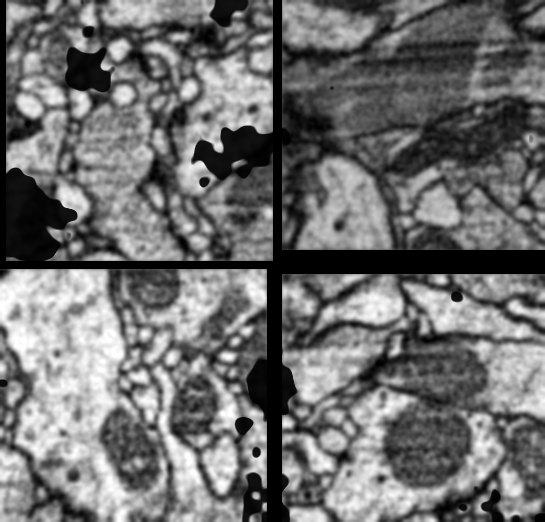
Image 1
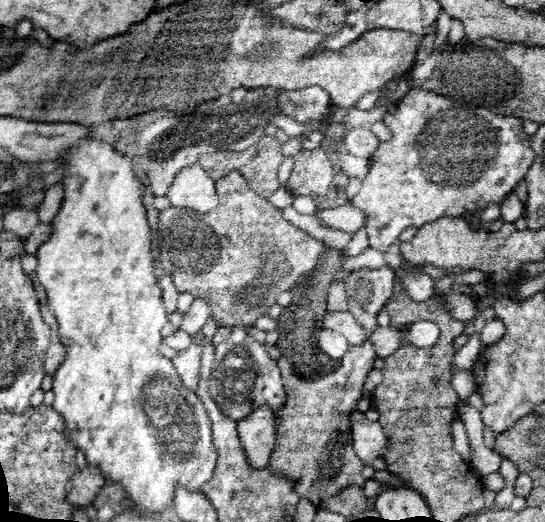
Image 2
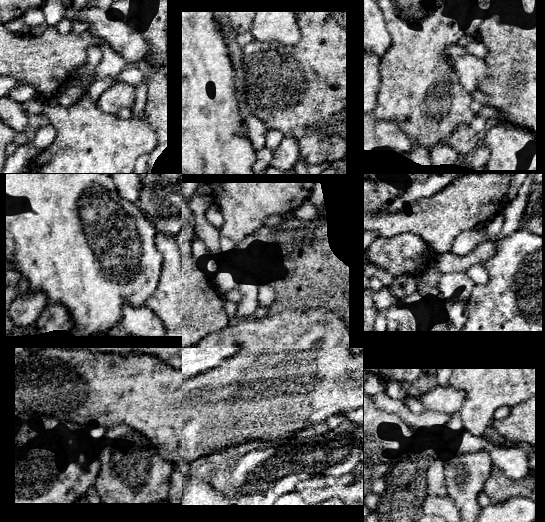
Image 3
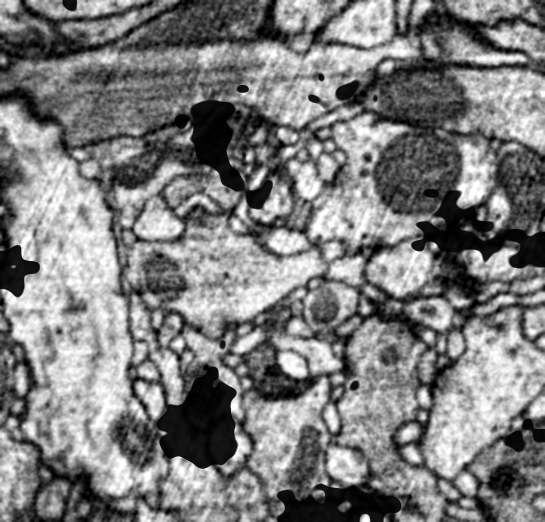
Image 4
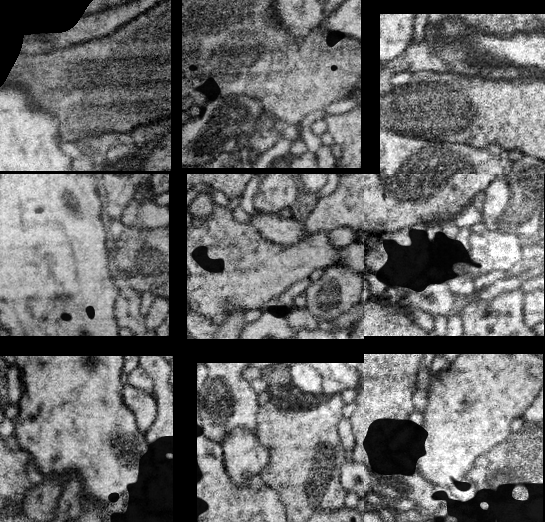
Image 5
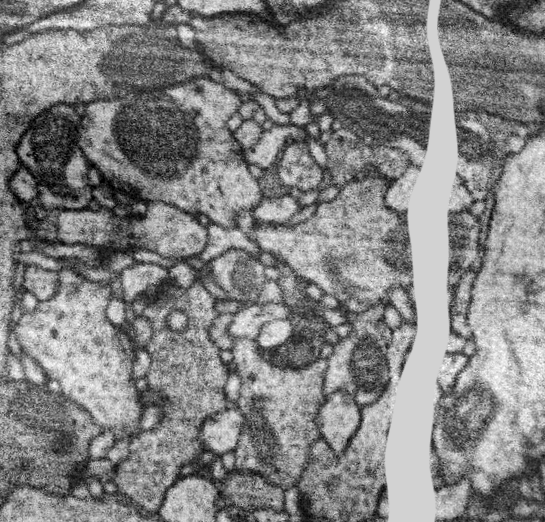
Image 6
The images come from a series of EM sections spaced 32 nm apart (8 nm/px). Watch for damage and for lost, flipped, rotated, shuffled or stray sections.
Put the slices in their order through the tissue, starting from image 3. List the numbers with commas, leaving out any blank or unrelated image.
3, 2, 1, 6, 4, 5

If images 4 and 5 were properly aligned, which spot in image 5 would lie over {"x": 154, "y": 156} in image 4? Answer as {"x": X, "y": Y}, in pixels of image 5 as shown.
{"x": 143, "y": 153}

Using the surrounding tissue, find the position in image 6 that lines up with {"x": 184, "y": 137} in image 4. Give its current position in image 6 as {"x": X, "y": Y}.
{"x": 394, "y": 108}

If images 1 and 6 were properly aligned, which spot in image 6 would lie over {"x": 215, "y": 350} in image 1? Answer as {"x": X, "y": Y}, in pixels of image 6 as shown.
{"x": 350, "y": 313}

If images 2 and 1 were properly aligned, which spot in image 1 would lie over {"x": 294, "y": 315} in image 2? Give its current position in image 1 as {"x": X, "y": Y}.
{"x": 252, "y": 348}

